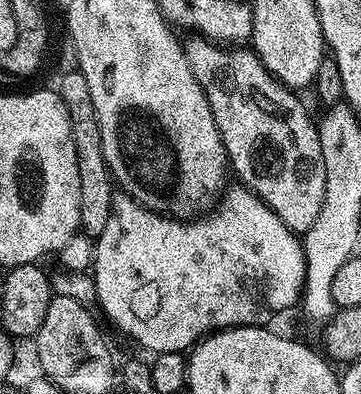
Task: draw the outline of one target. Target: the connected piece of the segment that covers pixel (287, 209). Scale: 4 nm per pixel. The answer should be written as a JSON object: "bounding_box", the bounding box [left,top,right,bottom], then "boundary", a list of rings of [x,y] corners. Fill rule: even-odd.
{"bounding_box":[184,37,326,233],"boundary":[[[204,37],[187,40],[184,51],[190,61],[190,69],[202,85],[206,99],[214,113],[214,121],[220,130],[228,162],[241,184],[253,191],[259,199],[278,215],[280,220],[297,233],[308,232],[322,213],[326,193],[326,165],[322,161],[322,141],[317,120],[308,116],[297,92],[284,86],[264,68],[255,51],[223,51],[215,42]]]}

